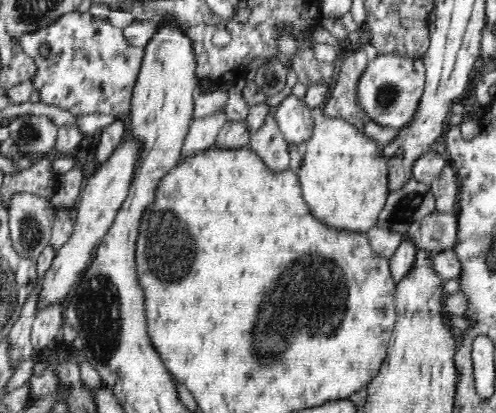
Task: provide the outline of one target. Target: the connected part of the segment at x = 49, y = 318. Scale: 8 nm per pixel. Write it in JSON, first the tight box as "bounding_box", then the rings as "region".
{"bounding_box":[31,305,63,353],"region":[[[61,305],[43,307],[37,312],[32,325],[31,345],[36,353],[41,352],[45,347],[53,345],[57,341],[59,329],[63,325],[63,308]]]}

